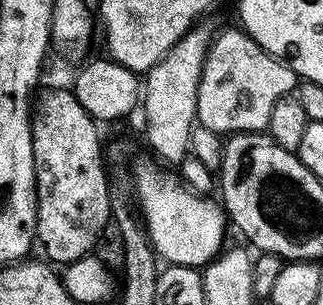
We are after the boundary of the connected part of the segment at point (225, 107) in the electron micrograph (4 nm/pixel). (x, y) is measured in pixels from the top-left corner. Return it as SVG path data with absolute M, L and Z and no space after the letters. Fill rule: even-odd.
M238 28L226 30L211 41L206 54L198 89L197 125L219 136L265 131L276 100L293 95L299 82L291 66L269 54L249 34Z

